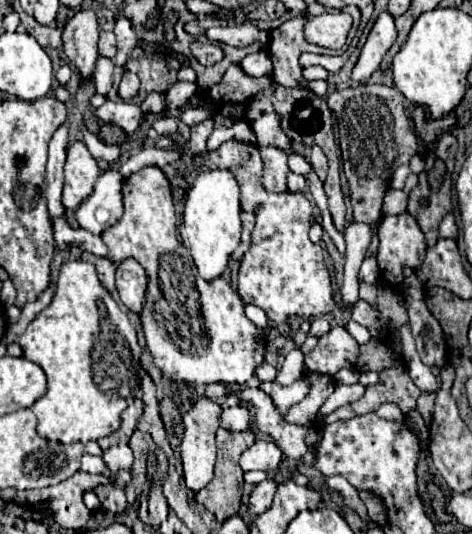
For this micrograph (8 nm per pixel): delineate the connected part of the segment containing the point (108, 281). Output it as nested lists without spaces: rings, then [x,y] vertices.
[[[83,252],[81,260],[95,264],[101,284],[103,284],[109,292],[115,292],[115,264],[113,264],[109,258],[101,258],[101,256],[93,256],[93,254],[89,254],[89,252]]]

